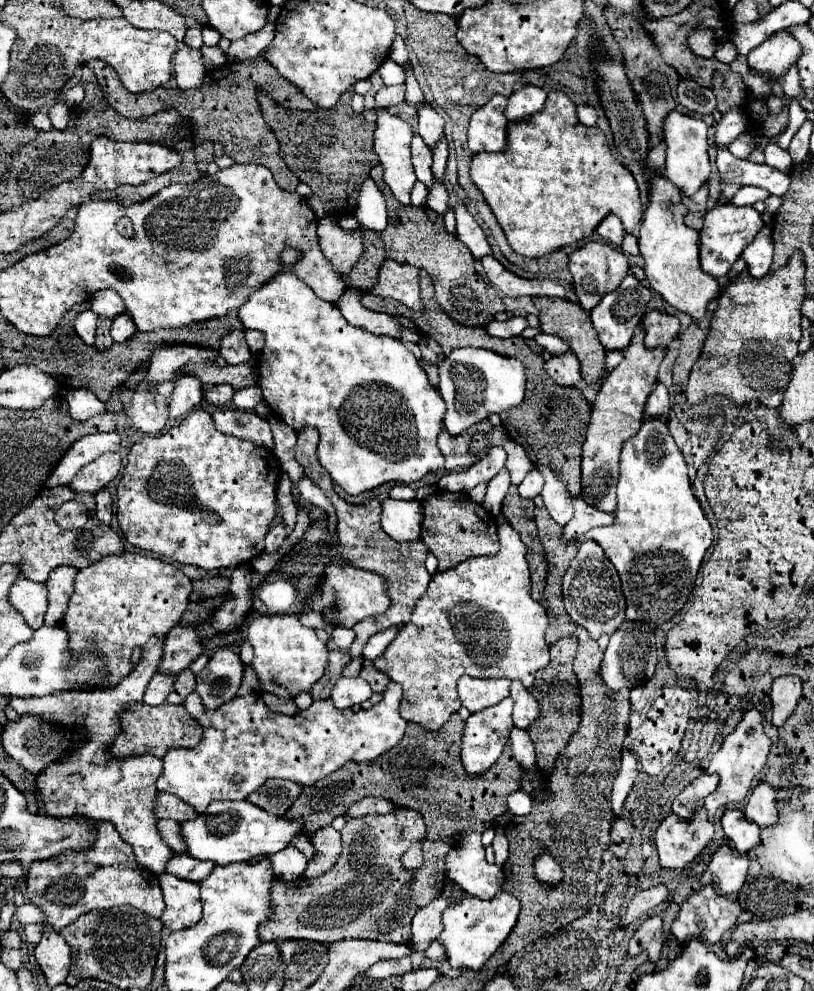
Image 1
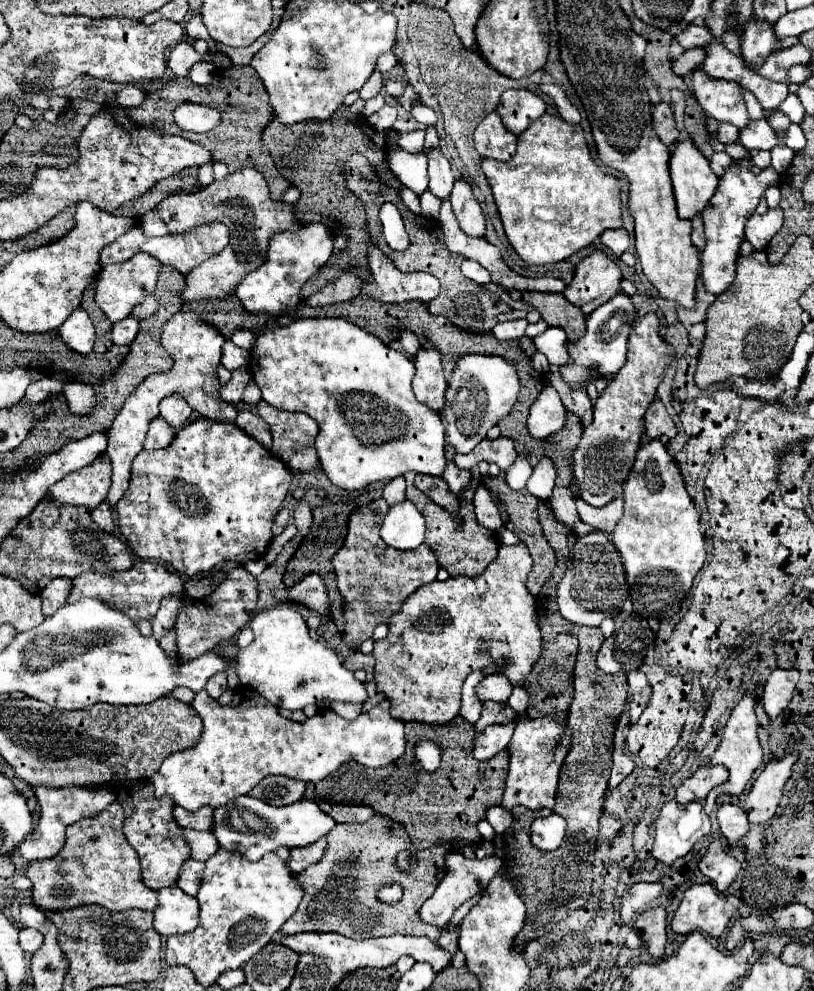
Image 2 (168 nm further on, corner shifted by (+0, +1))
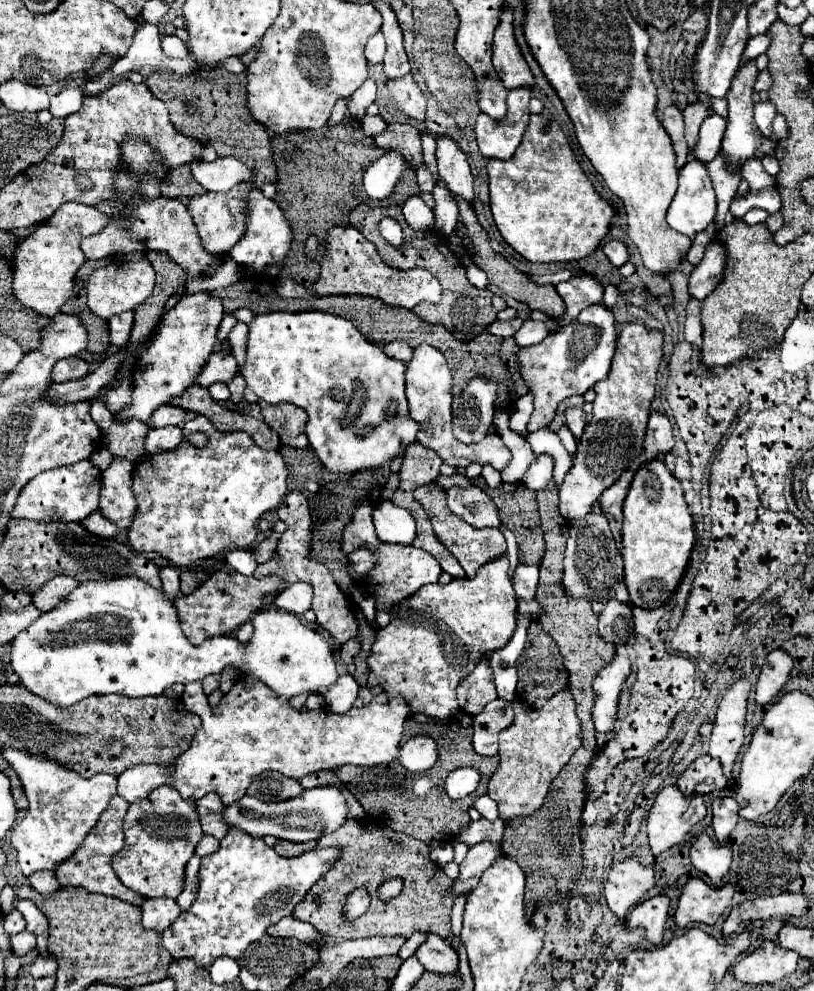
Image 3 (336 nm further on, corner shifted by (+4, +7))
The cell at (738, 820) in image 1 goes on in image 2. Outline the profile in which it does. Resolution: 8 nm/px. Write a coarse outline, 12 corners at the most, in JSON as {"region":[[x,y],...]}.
{"region":[[722,804],[716,812],[728,844],[748,834],[740,806]]}

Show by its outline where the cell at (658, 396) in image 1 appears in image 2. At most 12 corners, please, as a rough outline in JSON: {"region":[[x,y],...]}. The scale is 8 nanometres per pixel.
{"region":[[656,398],[646,410],[646,438],[672,440],[674,420]]}

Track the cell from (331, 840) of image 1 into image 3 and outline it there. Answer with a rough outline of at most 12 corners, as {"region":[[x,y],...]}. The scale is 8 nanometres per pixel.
{"region":[[278,840],[274,850],[280,856],[300,856],[312,850],[314,840],[294,844]]}

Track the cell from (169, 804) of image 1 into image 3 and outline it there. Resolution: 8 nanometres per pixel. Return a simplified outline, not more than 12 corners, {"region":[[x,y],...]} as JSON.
{"region":[[216,794],[196,800],[202,832],[222,840],[228,826]]}

